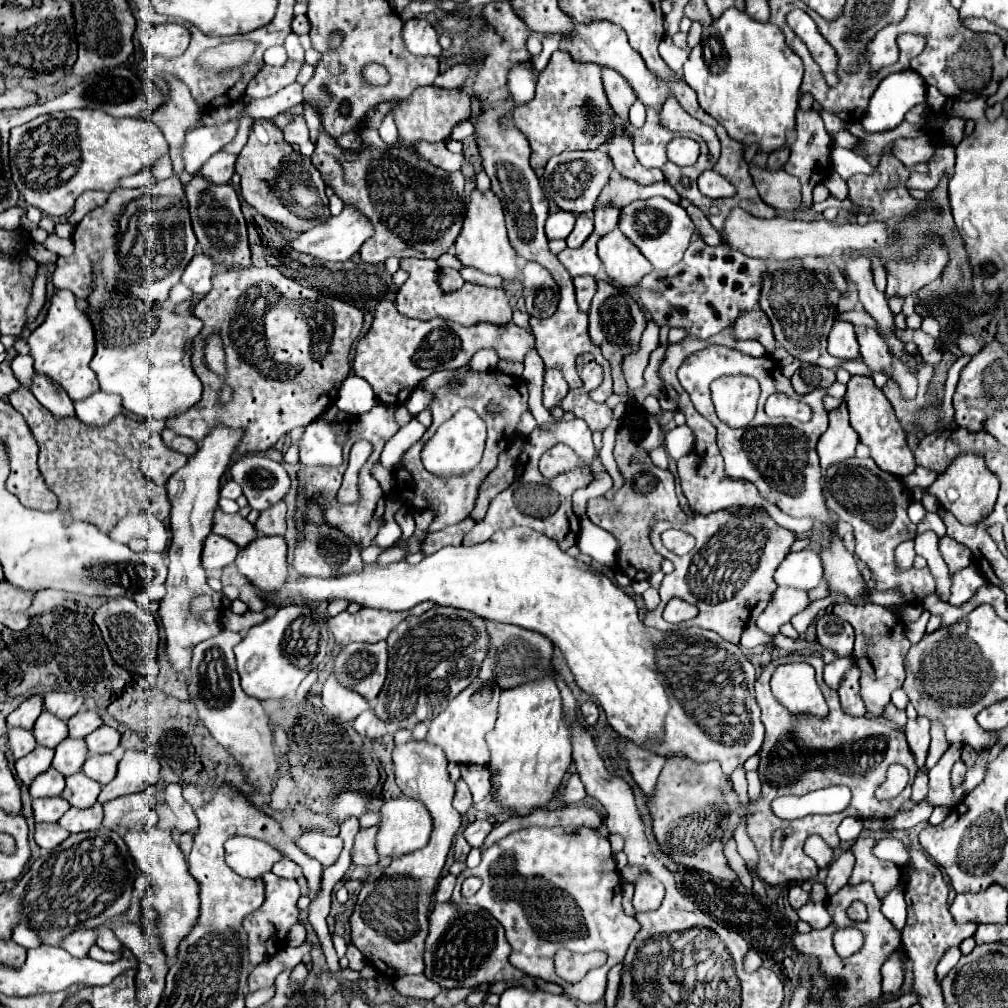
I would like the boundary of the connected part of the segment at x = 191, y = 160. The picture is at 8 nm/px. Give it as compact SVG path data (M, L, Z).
M225 122L219 126L201 126L185 136L183 160L185 170L195 174L215 152L233 140L239 122Z

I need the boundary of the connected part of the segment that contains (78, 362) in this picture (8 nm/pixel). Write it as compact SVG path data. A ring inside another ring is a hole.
M55 290L43 324L31 332L27 342L35 360L35 372L59 384L73 402L83 400L99 390L97 376L89 368L89 362L95 354L95 332L89 316L77 308L77 298L69 290Z

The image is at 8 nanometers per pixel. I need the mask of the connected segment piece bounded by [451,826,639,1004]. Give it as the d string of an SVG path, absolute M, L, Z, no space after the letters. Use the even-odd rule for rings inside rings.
M529 826L529 828L521 828L521 830L501 838L497 844L483 850L483 860L475 870L465 870L457 876L457 884L455 884L451 902L453 904L471 904L471 906L479 906L479 908L485 908L487 912L491 912L491 916L505 928L507 942L511 944L511 950L513 950L509 954L509 962L515 968L519 968L527 976L535 976L545 982L561 984L565 988L565 994L569 994L573 1000L585 1002L585 1004L595 1004L605 996L607 972L623 960L631 940L639 932L639 922L635 918L625 916L625 912L621 908L621 878L619 878L619 870L613 860L611 844L607 838L601 838L597 834L597 830L593 830L593 828ZM469 876L481 878L483 884L475 896L463 898L461 884ZM561 948L567 948L571 952L601 950L609 956L609 960L605 966L591 970L583 980L579 980L575 984L567 984L565 980L561 980L555 974L555 966L553 966L553 956Z

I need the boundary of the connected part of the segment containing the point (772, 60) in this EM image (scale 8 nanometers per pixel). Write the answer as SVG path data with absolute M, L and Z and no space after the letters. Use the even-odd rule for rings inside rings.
M737 8L725 10L721 18L703 30L701 42L691 50L683 66L683 78L691 88L695 88L699 106L711 114L733 140L743 142L743 146L757 144L759 152L773 152L787 144L785 134L795 128L795 112L799 108L803 62L787 48L783 32L773 24L759 24Z

